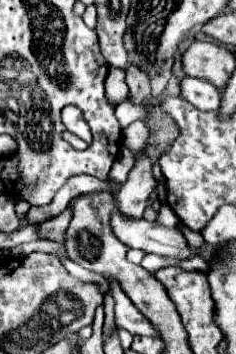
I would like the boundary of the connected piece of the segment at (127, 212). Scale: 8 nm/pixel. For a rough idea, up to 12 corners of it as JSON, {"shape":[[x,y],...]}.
{"shape":[[143,148],[127,182],[113,194],[117,212],[143,218],[157,184]]}

